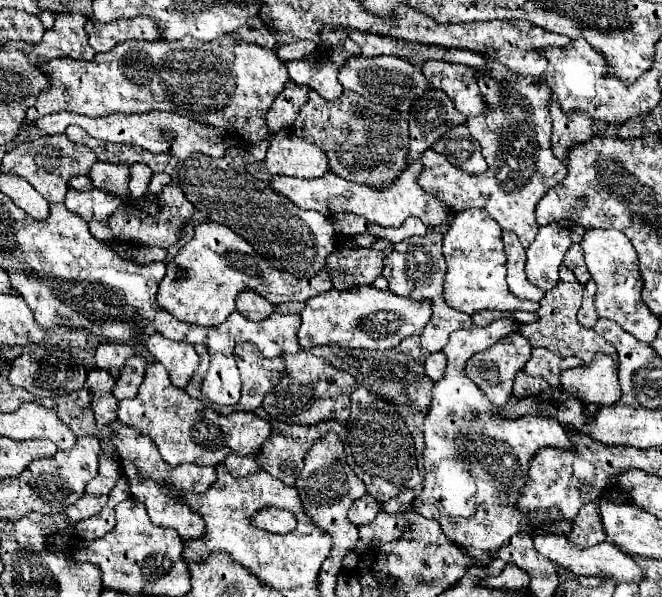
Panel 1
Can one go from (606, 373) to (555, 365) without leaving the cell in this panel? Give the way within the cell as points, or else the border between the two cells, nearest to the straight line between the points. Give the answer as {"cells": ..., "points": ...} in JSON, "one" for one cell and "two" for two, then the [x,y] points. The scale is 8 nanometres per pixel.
{"cells":"two","points":[[560,385],[561,372],[564,372],[569,368],[574,368],[582,365]]}

